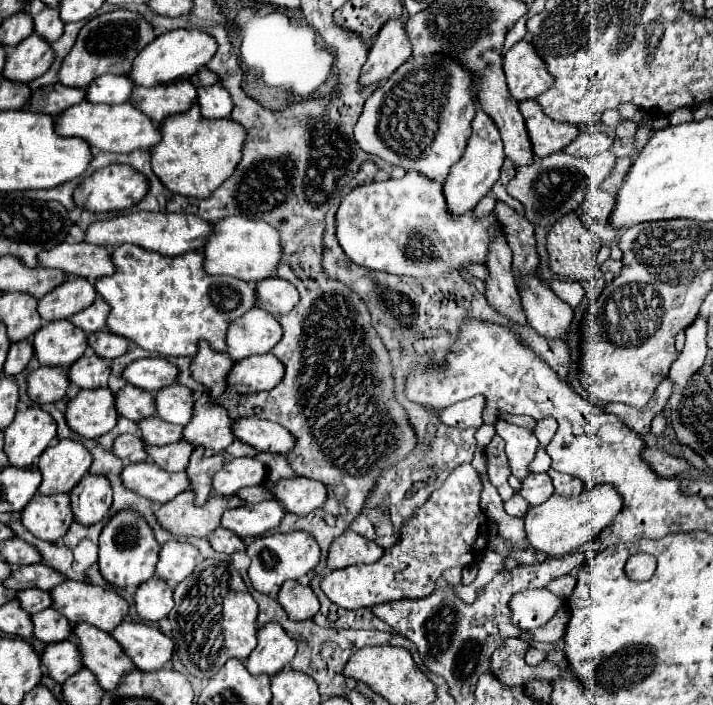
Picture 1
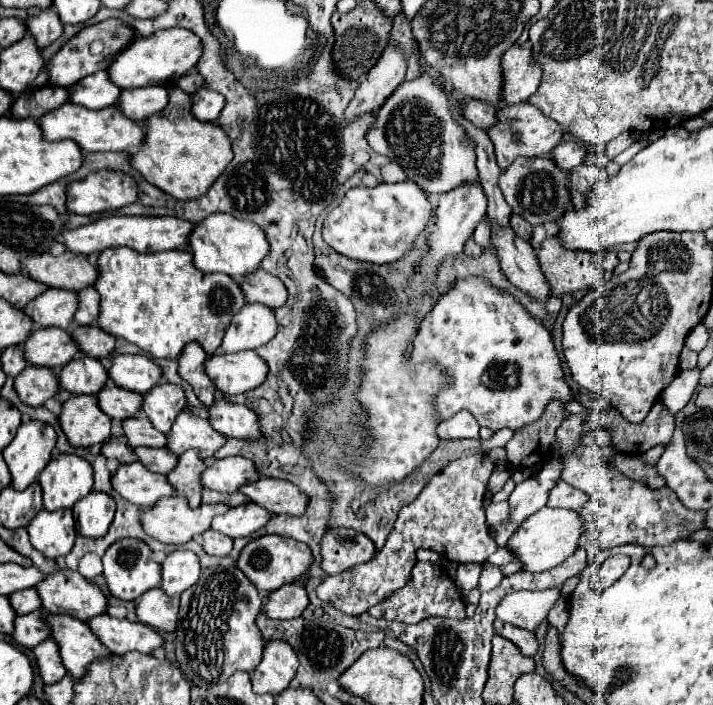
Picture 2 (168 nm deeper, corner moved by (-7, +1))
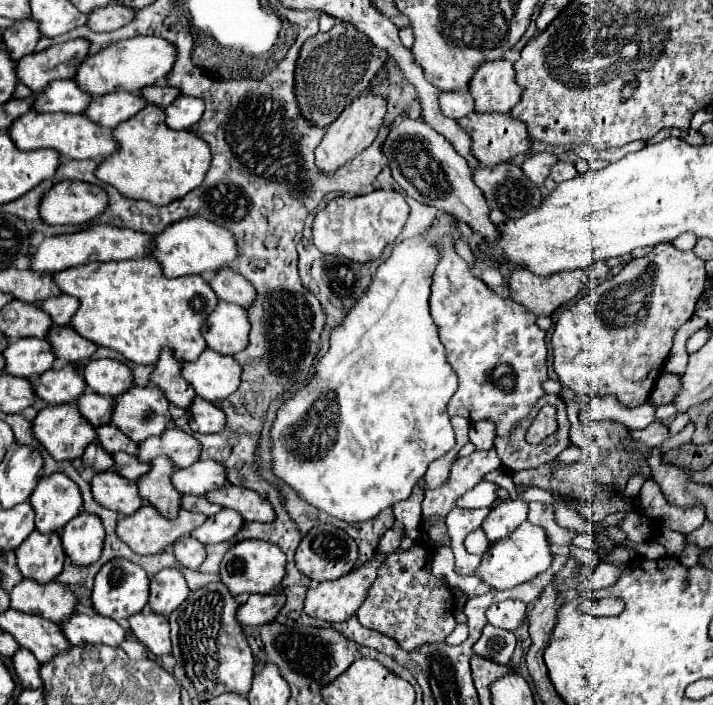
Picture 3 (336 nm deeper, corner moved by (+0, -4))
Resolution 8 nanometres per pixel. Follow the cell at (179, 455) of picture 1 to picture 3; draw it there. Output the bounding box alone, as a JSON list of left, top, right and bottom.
[111,453,149,481]

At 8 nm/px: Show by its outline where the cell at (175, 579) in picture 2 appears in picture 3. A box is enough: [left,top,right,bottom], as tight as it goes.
[149,569,189,615]

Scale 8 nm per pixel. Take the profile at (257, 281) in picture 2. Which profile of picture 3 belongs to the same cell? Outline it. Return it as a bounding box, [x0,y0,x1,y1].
[209,267,257,307]

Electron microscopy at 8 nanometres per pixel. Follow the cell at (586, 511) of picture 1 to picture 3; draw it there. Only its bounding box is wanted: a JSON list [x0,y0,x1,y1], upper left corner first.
[475,521,551,591]

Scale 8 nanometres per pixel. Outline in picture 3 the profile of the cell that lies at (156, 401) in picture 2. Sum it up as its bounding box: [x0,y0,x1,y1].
[111,385,169,443]

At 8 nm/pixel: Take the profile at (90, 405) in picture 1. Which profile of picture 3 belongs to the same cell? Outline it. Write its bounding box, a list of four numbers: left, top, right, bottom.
[33,403,97,461]

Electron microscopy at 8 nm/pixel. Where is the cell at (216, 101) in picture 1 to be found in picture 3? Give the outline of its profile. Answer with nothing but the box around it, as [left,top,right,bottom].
[165,95,203,129]

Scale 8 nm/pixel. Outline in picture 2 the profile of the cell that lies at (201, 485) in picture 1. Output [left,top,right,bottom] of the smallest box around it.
[168,450,206,508]

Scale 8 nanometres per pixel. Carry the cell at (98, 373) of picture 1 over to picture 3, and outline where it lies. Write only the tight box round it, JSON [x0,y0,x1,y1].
[31,363,85,405]

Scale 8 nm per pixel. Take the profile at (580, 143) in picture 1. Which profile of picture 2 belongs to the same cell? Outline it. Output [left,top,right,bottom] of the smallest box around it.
[552,140,586,168]

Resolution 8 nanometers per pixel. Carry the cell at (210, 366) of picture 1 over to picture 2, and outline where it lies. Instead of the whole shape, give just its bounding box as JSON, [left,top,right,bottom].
[180,342,216,404]

